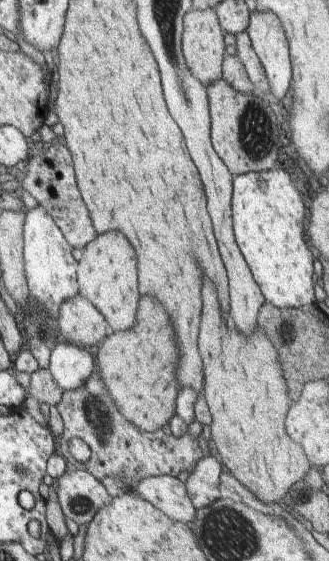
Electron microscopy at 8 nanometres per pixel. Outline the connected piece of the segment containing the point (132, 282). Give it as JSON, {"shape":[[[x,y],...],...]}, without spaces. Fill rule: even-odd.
{"shape":[[[118,231],[97,235],[96,239],[82,249],[82,259],[77,263],[79,295],[88,299],[105,318],[110,330],[130,329],[136,321],[138,307],[138,277],[134,249],[126,237]]]}

